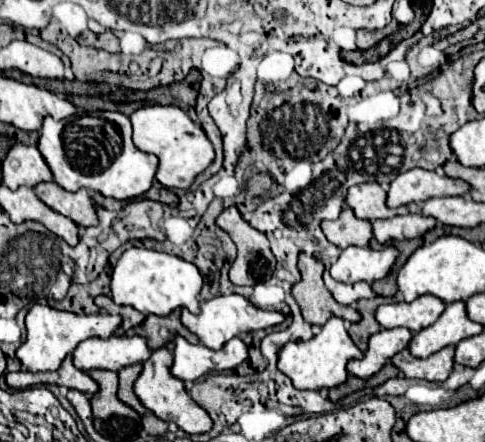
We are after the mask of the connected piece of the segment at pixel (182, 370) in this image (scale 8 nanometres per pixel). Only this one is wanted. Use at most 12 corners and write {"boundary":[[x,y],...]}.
{"boundary":[[174,338],[172,376],[198,380],[248,358],[240,338],[220,350]]}

